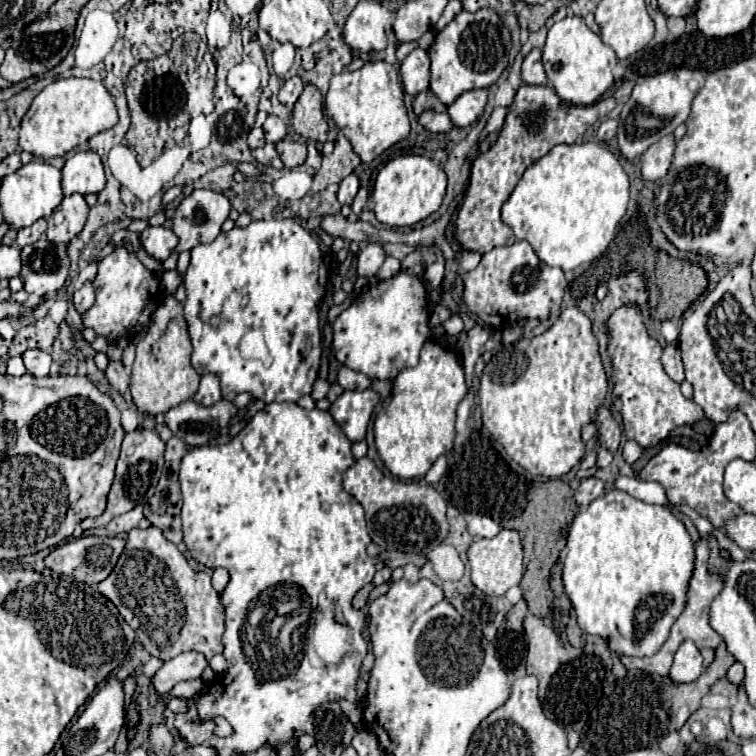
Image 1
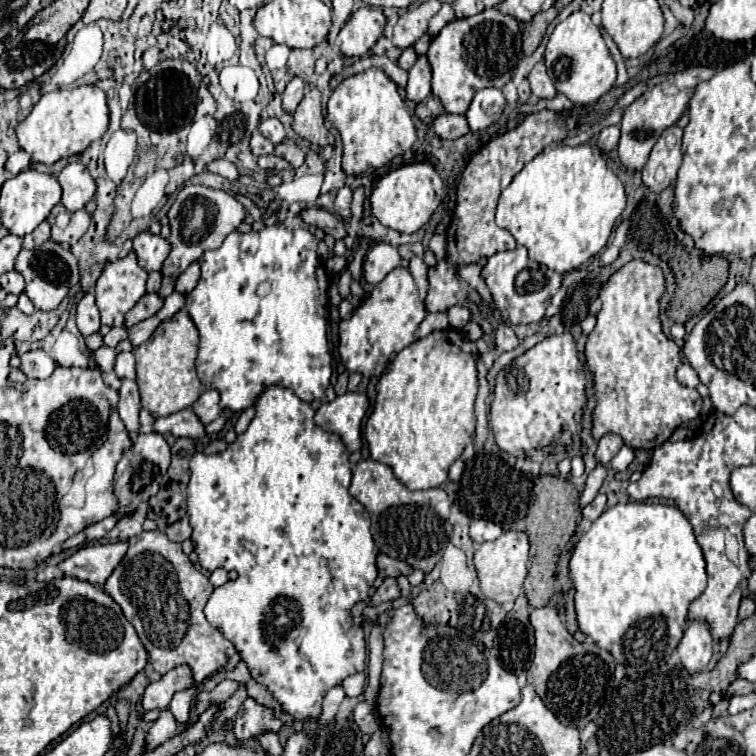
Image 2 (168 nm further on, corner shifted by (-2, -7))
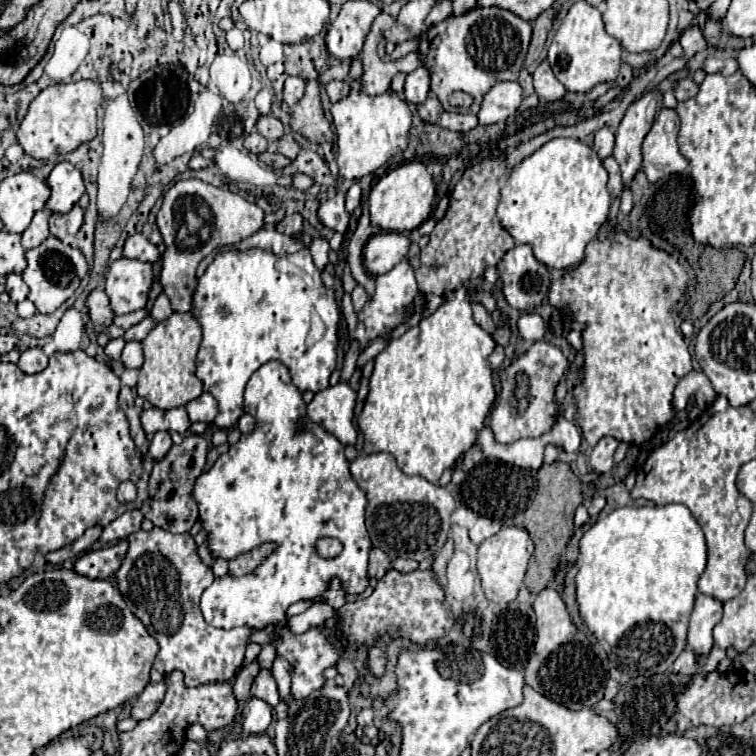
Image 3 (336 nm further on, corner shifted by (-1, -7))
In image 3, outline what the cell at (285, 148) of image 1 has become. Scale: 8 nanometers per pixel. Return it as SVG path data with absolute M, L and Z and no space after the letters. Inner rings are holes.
M287 135L281 137L281 139L277 139L277 141L273 141L273 143L269 143L269 151L277 151L277 153L289 157L289 159L295 159L297 153L299 153L299 149L301 147L291 137L287 137Z

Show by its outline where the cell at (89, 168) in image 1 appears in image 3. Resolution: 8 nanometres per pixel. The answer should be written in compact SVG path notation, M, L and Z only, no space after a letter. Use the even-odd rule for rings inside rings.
M67 161L53 167L47 177L47 185L51 189L51 197L47 199L45 207L53 213L69 213L71 207L85 193L81 171Z

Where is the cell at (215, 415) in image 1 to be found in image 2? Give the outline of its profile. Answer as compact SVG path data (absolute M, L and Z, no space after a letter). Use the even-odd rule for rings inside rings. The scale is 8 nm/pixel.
M182 409L168 417L158 417L154 423L156 433L172 433L174 437L188 437L188 439L202 439L206 437L206 425L194 415L192 409Z

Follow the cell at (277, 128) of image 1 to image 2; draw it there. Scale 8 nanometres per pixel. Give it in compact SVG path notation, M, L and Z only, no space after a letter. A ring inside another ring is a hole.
M276 117L264 119L264 121L260 123L260 133L262 133L266 139L270 139L274 145L278 145L278 143L284 141L284 127L282 127L282 123L280 123Z

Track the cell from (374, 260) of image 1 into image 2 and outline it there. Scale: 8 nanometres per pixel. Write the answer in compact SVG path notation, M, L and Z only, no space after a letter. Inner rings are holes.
M376 243L372 245L372 249L368 251L364 265L362 265L362 273L364 279L372 285L380 283L392 269L396 269L400 265L400 255L398 249L388 245L388 243Z

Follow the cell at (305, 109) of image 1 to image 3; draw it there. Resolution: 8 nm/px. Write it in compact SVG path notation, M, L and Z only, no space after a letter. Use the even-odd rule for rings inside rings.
M309 81L305 95L297 105L291 107L291 127L293 131L301 133L305 139L318 145L331 140L333 137L332 125L321 109L319 99L319 83Z

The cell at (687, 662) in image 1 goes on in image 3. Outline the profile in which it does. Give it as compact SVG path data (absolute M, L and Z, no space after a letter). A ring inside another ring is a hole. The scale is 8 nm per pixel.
M697 593L695 609L691 613L689 623L689 647L695 653L707 655L711 651L713 647L711 631L721 621L721 615L723 615L723 603L719 599Z

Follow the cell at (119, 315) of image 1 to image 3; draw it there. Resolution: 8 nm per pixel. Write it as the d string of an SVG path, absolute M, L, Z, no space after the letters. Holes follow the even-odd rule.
M127 257L117 259L107 269L105 275L105 291L111 299L113 313L123 315L143 309L147 303L151 281L153 281L151 263L143 263Z

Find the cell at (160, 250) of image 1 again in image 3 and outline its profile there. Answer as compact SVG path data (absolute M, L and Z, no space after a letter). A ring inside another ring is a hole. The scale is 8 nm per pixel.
M135 233L135 235L131 235L131 237L125 239L123 255L129 257L129 259L147 261L147 263L155 263L159 259L157 247L145 235L141 235L141 233Z

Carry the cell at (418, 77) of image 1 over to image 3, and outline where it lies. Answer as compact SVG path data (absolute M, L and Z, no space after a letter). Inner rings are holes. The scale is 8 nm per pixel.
M421 65L417 71L407 75L405 99L407 99L407 103L419 105L427 99L427 93L429 93L429 71Z

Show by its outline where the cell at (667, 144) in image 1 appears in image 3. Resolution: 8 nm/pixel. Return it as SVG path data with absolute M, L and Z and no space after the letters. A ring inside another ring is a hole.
M663 107L643 141L643 171L649 183L665 179L673 173L683 173L687 169L689 161L679 151L677 135L679 115L675 109Z

